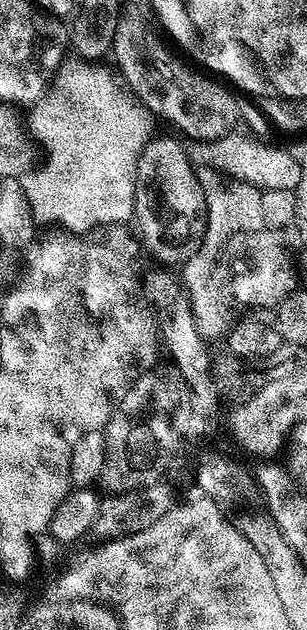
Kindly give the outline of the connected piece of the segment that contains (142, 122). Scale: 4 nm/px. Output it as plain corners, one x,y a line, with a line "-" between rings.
80,57
72,58
62,62
52,84
58,89
64,89
68,83
73,86
73,107
77,111
54,110
48,116
47,123
53,128
47,131
47,157
44,164
24,180
23,190
34,224
41,226
42,223
45,227
53,227
49,229
64,229
69,233
93,233
98,229
128,224
134,218
137,162
150,139
154,138
155,117
122,86
112,70
109,72
101,67
105,65

